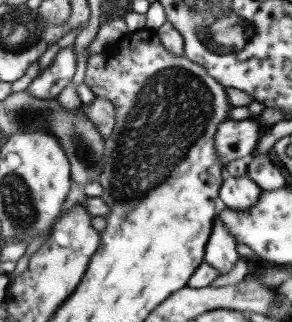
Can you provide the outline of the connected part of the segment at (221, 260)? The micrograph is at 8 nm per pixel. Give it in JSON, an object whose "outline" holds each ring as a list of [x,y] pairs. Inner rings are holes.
{"outline":[[[217,214],[205,246],[203,262],[210,264],[214,270],[218,270],[218,276],[228,276],[241,258],[236,251],[236,245],[236,239],[230,234],[222,219],[218,219]]]}

